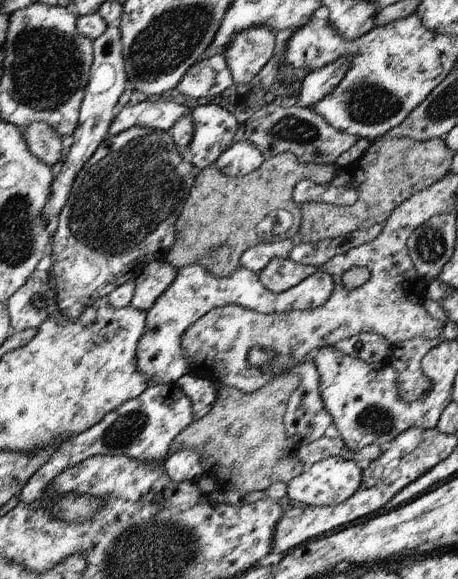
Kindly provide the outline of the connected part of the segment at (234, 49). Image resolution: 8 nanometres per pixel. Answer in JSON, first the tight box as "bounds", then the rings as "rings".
{"bounds":[225,28,276,83],"rings":[[[251,28],[236,35],[225,49],[234,83],[249,83],[273,57],[276,35],[269,28]]]}

